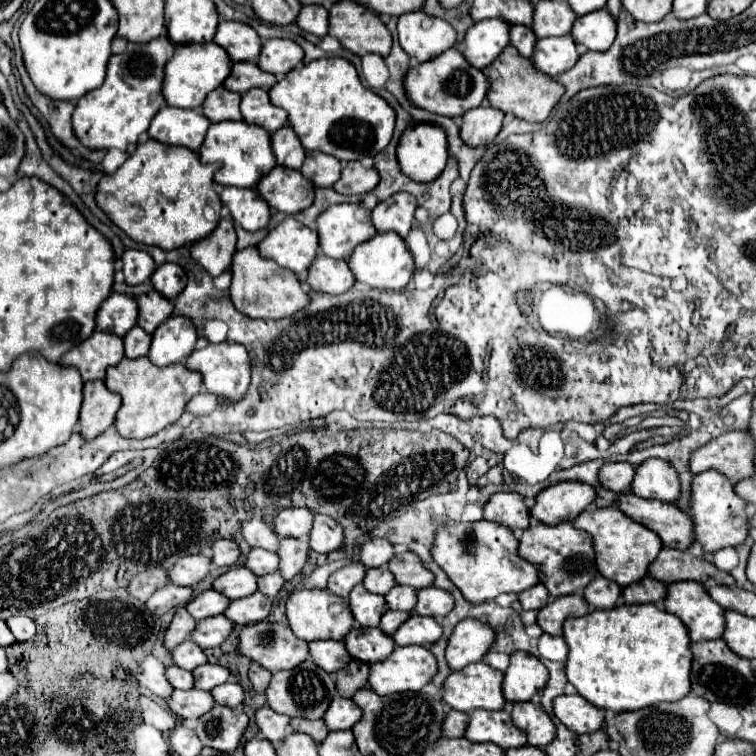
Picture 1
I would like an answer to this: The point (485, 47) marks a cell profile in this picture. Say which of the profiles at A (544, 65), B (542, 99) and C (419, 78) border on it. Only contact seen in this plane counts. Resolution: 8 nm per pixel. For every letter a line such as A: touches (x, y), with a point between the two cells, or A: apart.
A: apart
B: touches (495, 58)
C: touches (470, 62)

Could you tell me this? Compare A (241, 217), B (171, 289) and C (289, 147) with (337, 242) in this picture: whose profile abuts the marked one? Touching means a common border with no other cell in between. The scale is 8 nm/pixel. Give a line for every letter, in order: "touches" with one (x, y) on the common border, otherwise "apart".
A: apart
B: apart
C: apart

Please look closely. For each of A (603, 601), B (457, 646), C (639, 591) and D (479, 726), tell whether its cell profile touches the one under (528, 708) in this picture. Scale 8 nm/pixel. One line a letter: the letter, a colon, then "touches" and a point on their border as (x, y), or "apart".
A: apart
B: apart
C: apart
D: touches (517, 726)

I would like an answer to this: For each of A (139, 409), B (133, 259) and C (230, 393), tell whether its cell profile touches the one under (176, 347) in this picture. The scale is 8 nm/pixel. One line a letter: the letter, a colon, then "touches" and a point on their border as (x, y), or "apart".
A: touches (162, 366)
B: apart
C: touches (189, 355)

